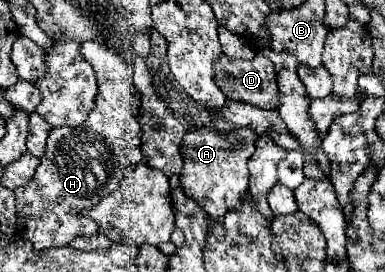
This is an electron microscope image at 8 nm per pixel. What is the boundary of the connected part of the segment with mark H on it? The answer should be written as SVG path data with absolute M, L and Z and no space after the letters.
M91 40L81 44L85 60L93 66L99 94L89 118L77 128L53 128L47 138L47 148L35 178L29 186L17 188L17 232L31 240L35 250L67 246L79 234L89 236L99 232L99 226L89 218L79 218L71 210L97 206L101 198L111 194L119 182L143 160L139 150L139 94L133 84L133 72L105 44Z

